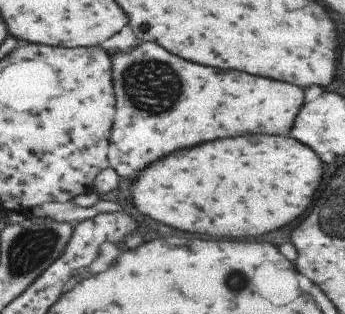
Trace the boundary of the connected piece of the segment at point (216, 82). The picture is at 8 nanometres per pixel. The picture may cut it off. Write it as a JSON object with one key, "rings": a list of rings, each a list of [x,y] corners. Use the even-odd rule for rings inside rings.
{"rings":[[[142,42],[134,51],[115,55],[115,94],[118,113],[110,138],[110,166],[116,174],[135,182],[145,167],[167,155],[189,149],[199,143],[223,137],[239,137],[247,133],[287,135],[293,119],[303,105],[303,89],[283,81],[261,79],[239,71],[221,71],[183,61],[154,42]]]}

